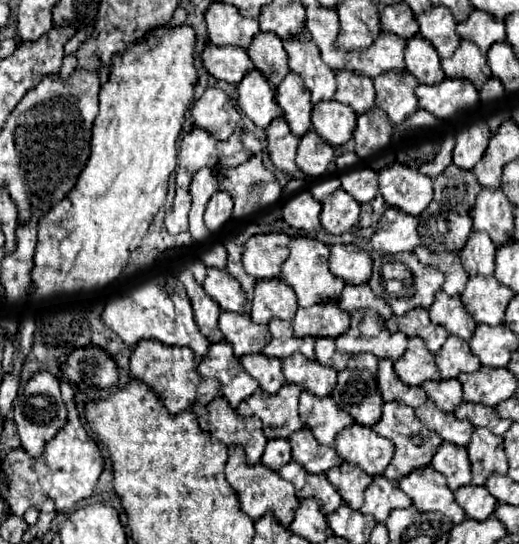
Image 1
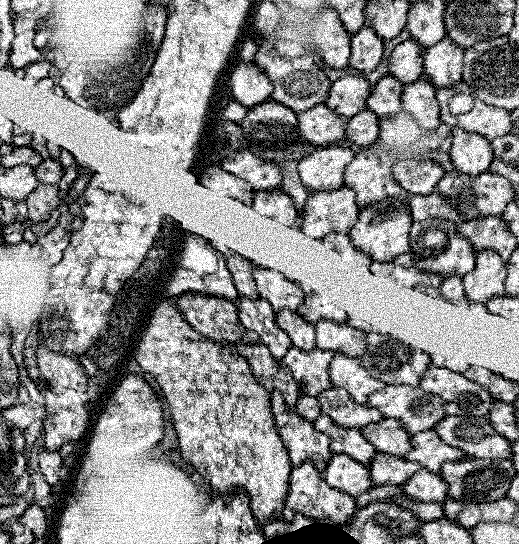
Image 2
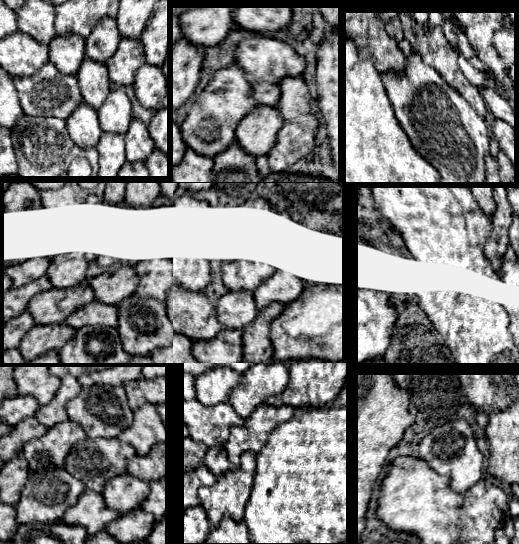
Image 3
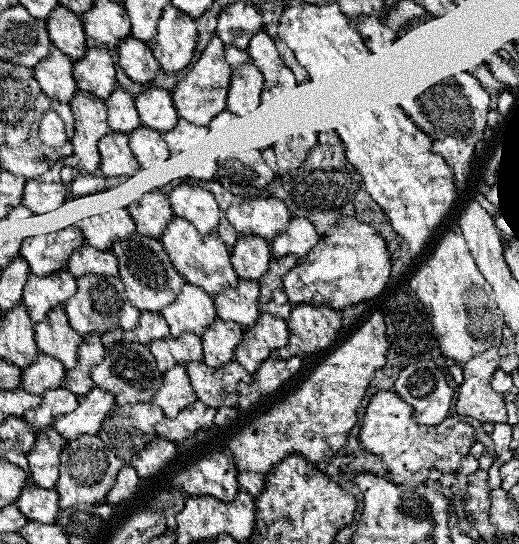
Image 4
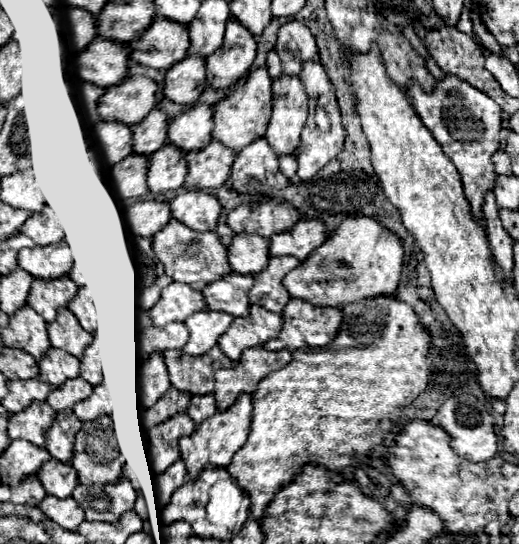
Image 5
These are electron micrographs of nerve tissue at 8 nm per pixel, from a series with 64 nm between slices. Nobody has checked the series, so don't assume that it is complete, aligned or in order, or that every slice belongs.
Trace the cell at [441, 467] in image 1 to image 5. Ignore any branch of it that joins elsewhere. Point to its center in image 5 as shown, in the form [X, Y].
[60, 441]

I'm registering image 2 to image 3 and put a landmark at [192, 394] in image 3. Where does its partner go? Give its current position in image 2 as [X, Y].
[320, 340]

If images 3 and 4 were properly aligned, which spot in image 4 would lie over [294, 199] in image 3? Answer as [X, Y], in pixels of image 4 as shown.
[312, 208]

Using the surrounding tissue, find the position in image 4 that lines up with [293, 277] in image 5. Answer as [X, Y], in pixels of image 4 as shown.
[293, 274]

